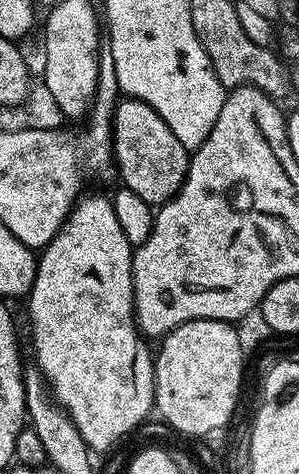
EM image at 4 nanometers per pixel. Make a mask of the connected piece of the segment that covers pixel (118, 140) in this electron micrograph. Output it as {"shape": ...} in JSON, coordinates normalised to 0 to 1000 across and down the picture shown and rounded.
{"shape":[[[411,205],[381,226],[375,342],[385,352],[395,348],[405,390],[525,439],[615,388],[635,325],[512,228],[468,209]]]}

